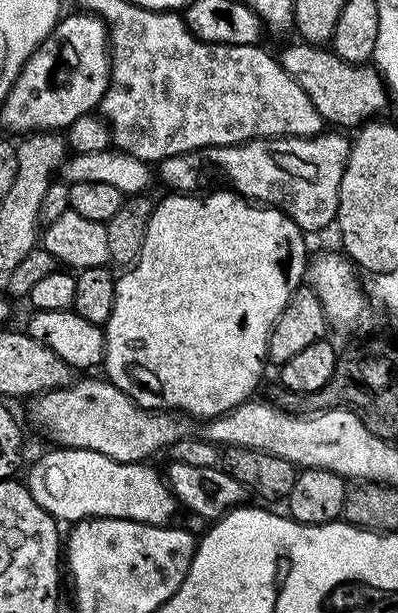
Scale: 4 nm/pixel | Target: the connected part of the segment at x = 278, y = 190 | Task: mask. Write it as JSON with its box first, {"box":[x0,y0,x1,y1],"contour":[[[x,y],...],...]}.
{"box":[159,132,351,232],"contour":[[[322,132],[313,138],[256,138],[238,146],[212,146],[206,150],[192,150],[189,154],[163,159],[159,163],[159,178],[170,186],[170,191],[193,192],[196,191],[197,178],[203,177],[205,170],[214,170],[215,173],[222,174],[242,198],[281,211],[302,232],[321,230],[324,226],[332,227],[337,217],[339,184],[343,180],[343,168],[349,159],[351,145],[348,137],[329,133]]]}

